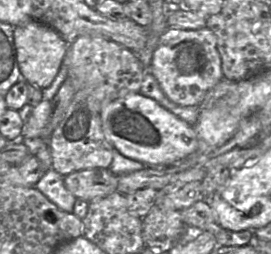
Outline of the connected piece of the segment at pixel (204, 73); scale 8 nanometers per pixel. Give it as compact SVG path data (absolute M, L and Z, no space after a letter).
M169 27L158 41L149 72L173 103L199 106L208 91L224 78L215 34L208 27L197 30Z

